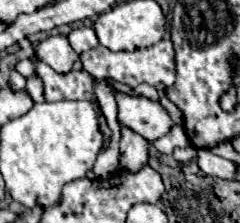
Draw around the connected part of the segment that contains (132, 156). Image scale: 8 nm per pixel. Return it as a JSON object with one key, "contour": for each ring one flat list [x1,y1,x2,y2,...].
{"contour":[[122,128,120,168,126,172,138,172,140,168,144,168,148,162,148,146,150,144,140,134]]}

